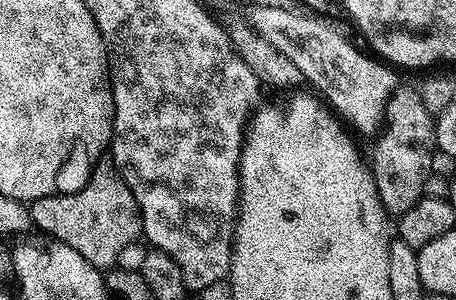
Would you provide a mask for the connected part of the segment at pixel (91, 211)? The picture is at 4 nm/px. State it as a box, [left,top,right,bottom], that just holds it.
[30,152,144,272]

